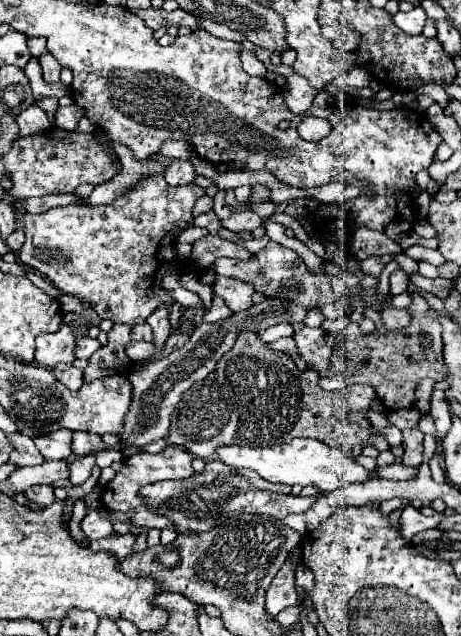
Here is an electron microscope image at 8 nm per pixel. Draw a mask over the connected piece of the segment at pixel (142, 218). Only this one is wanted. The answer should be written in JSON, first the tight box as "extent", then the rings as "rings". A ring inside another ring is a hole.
{"extent":[19,173,203,333],"rings":[[[153,173],[135,183],[125,195],[117,197],[111,205],[77,203],[67,207],[55,207],[41,215],[27,213],[21,219],[25,243],[19,251],[19,261],[43,273],[59,291],[89,303],[101,319],[109,319],[113,323],[145,323],[153,309],[157,309],[159,305],[169,305],[171,329],[173,333],[181,333],[181,321],[187,307],[171,299],[169,291],[161,287],[161,279],[165,275],[181,275],[183,269],[189,269],[189,261],[177,255],[175,245],[177,237],[187,227],[193,227],[193,205],[203,195],[203,187],[197,187],[193,183],[187,187],[171,187],[167,185],[163,173]]]}

